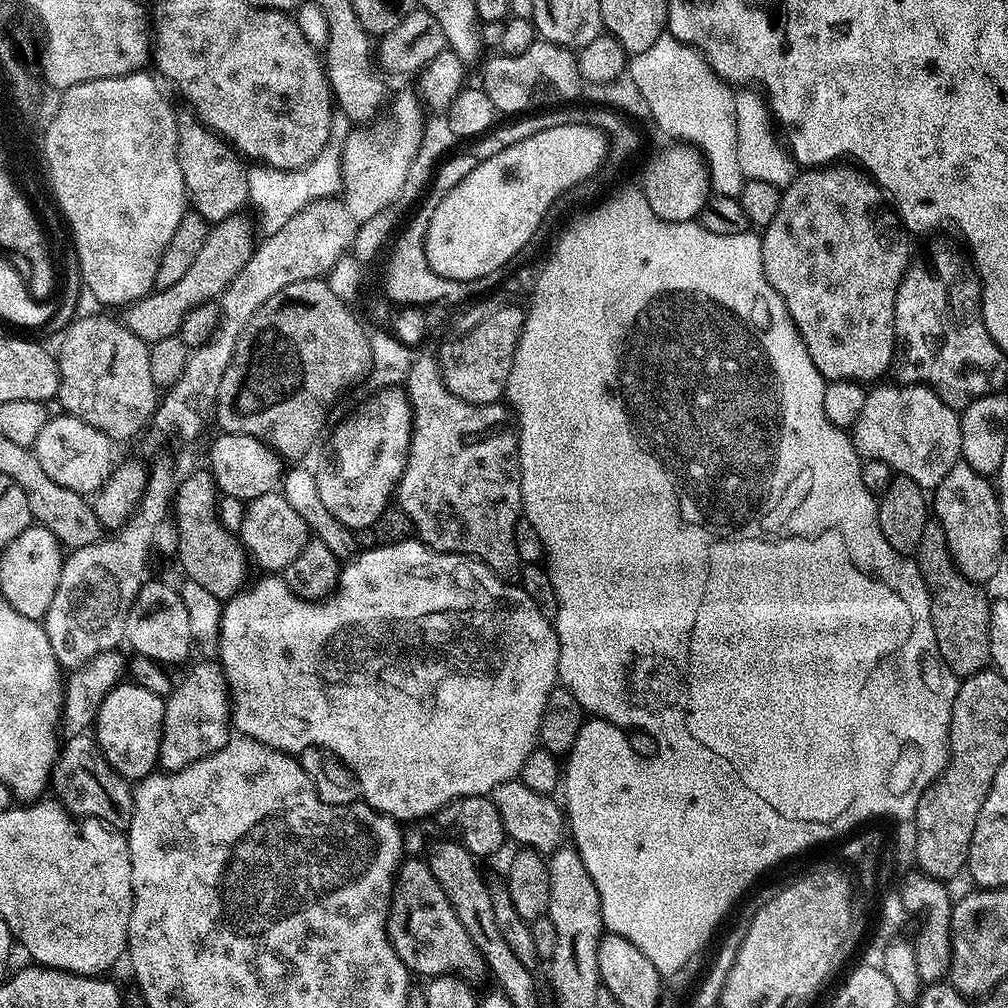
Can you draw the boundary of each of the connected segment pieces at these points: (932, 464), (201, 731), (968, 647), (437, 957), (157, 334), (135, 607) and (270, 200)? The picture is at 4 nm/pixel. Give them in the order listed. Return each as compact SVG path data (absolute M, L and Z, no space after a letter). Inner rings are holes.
M892 384L868 392L862 414L858 414L858 422L850 430L852 443L864 460L886 462L893 473L909 476L919 488L934 490L962 460L957 409L943 404L926 384Z
M200 658L195 662L197 664L181 680L179 677L175 681L172 693L164 702L164 733L158 764L165 772L177 772L222 750L234 728L232 701L223 668L212 658Z
M929 518L926 530L922 530L922 542L916 547L914 564L917 569L920 567L920 576L928 587L934 634L946 666L960 678L985 671L990 664L990 596L981 585L968 580L956 569L946 534L934 518Z
M405 859L396 872L392 905L388 908L388 937L409 973L421 972L424 978L455 974L473 986L486 976L478 946L474 946L470 934L458 922L458 914L454 914L454 906L450 906L442 886L438 886L427 859Z
M244 214L215 221L208 229L206 242L202 242L202 250L198 250L198 258L194 258L194 266L190 266L186 274L182 274L182 279L169 288L149 292L127 309L128 329L149 346L158 343L162 338L177 335L185 314L199 304L206 304L223 296L224 289L242 270L242 266L250 262L253 251L252 224Z
M155 578L145 580L128 611L124 638L127 647L132 647L135 655L149 656L165 666L173 666L179 660L186 659L188 652L190 656L193 651L190 617L186 615L186 605L179 591Z
M334 112L331 116L327 142L315 158L302 168L282 171L268 165L254 164L247 169L249 203L255 206L265 235L276 233L305 205L318 199L329 199L339 193L343 183L340 176L340 158L346 135L346 128L343 128L342 124L344 124L343 117Z

